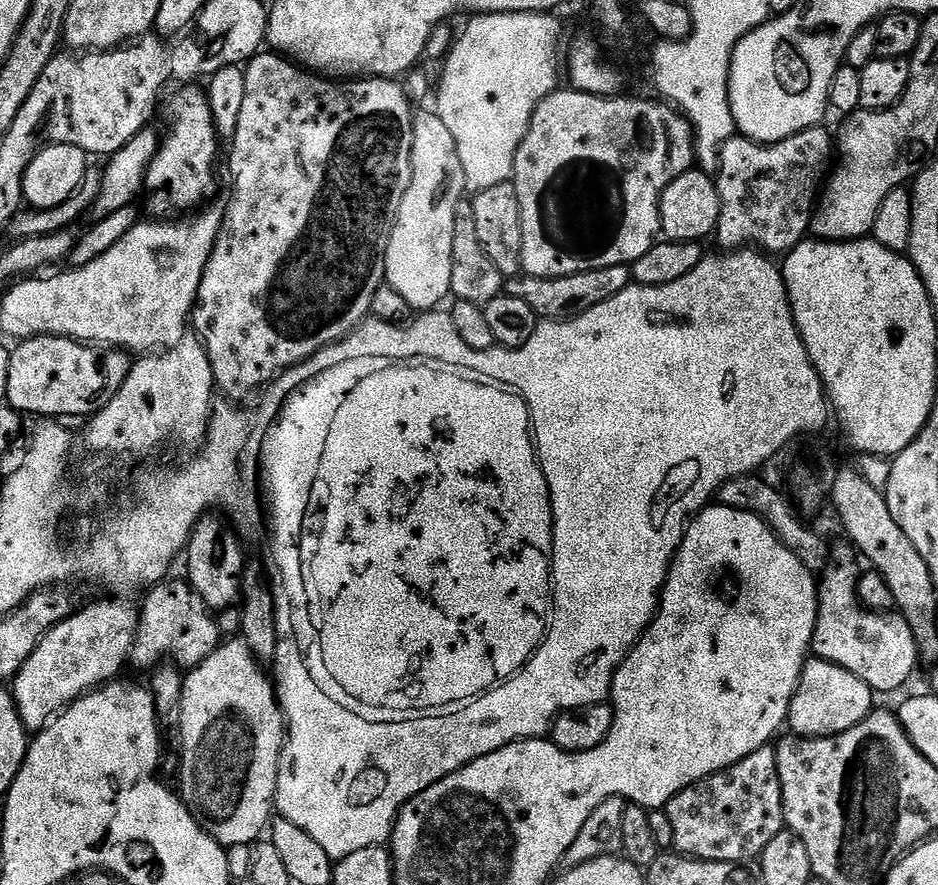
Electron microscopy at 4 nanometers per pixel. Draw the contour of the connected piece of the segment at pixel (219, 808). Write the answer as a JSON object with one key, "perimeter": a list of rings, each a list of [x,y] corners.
{"perimeter":[[[232,638],[221,643],[220,647],[214,650],[196,668],[191,669],[184,676],[184,689],[182,690],[182,706],[180,707],[180,788],[178,795],[180,800],[188,808],[188,813],[196,819],[202,828],[223,844],[225,849],[233,850],[239,844],[251,846],[265,835],[270,821],[274,816],[274,805],[276,803],[276,783],[278,782],[278,766],[280,765],[280,755],[284,749],[284,737],[286,735],[286,721],[284,710],[280,706],[280,701],[276,695],[273,681],[263,676],[261,665],[256,659],[256,655],[244,645],[243,639]]]}

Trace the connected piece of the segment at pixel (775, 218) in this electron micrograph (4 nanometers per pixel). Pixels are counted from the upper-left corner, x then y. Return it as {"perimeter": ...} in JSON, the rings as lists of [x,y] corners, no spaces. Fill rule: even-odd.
{"perimeter":[[[824,126],[807,128],[777,144],[758,144],[746,136],[733,136],[720,146],[720,159],[714,172],[720,199],[720,217],[716,223],[714,240],[717,240],[724,250],[740,250],[745,246],[755,246],[768,254],[787,254],[793,248],[797,248],[809,235],[812,213],[818,203],[822,181],[829,171],[833,156],[834,136],[833,133],[831,136]]]}

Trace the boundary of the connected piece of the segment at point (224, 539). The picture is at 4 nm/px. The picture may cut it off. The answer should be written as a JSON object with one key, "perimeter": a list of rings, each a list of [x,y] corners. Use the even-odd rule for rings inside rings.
{"perimeter":[[[205,514],[188,540],[186,557],[188,556],[187,583],[192,585],[201,604],[213,613],[219,614],[226,608],[233,607],[241,599],[242,585],[246,571],[244,552],[236,541],[236,536],[228,532],[228,528],[216,517],[216,514]]]}

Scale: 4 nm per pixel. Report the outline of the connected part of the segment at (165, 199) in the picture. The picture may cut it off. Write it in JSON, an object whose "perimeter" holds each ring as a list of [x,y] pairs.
{"perimeter":[[[196,86],[181,88],[184,89],[174,93],[168,104],[168,120],[172,123],[172,129],[168,137],[165,135],[161,139],[142,189],[142,201],[156,218],[188,214],[199,209],[216,180],[216,155],[220,152],[221,141],[218,139],[207,91],[200,89],[199,92]]]}

